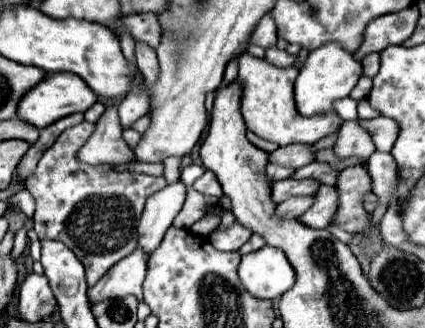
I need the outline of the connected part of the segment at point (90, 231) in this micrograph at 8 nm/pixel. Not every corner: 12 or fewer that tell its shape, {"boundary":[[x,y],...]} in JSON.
{"boundary":[[63,131],[25,189],[37,237],[65,243],[93,287],[135,249],[165,177],[77,161]]}

